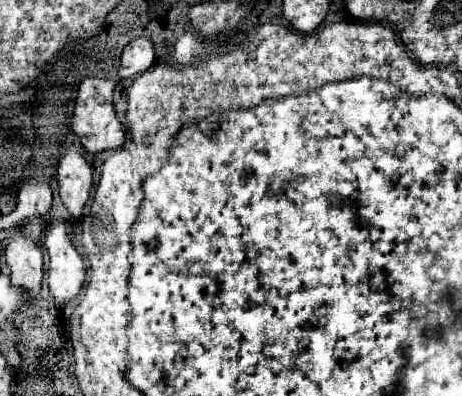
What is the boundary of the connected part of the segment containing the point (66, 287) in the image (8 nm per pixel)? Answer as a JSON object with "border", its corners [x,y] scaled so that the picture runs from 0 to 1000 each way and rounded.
{"border":[[[110,568],[97,593],[97,629],[106,634],[106,735],[128,775],[154,765],[184,715],[184,664],[158,614],[145,604],[145,568]]]}

